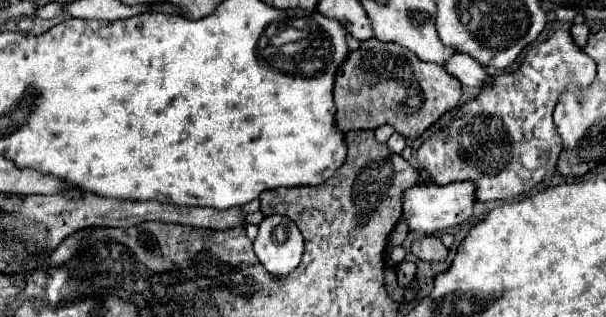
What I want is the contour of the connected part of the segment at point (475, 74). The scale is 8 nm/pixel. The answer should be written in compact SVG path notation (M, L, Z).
M456 54L450 58L450 62L444 64L448 68L448 72L452 72L454 76L458 76L458 80L464 86L474 86L474 88L484 88L492 82L492 74L472 56L468 54Z

